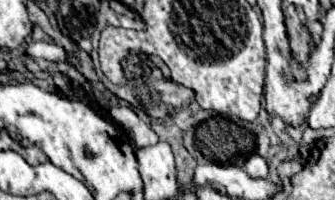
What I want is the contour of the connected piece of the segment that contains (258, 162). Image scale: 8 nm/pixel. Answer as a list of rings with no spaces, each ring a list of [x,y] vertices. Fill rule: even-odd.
[[[252,155],[252,157],[246,161],[244,169],[246,169],[252,177],[268,177],[268,161],[266,161],[264,157],[260,157],[260,155]]]

